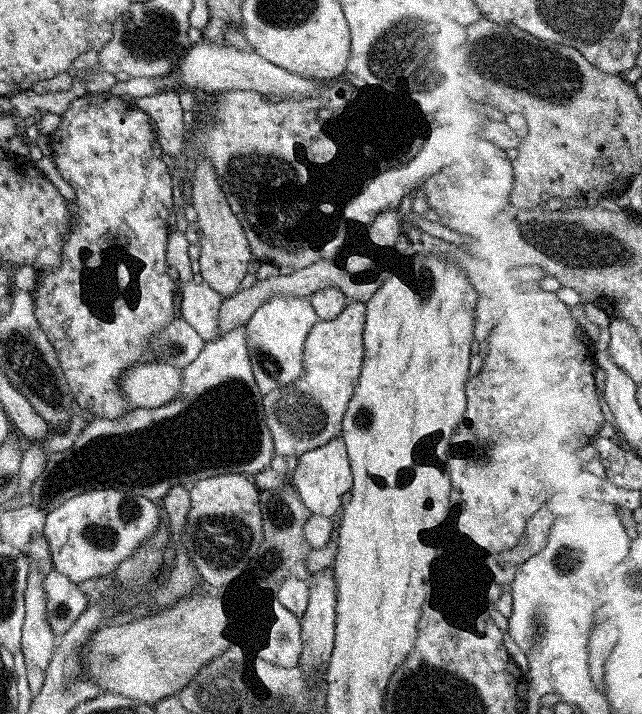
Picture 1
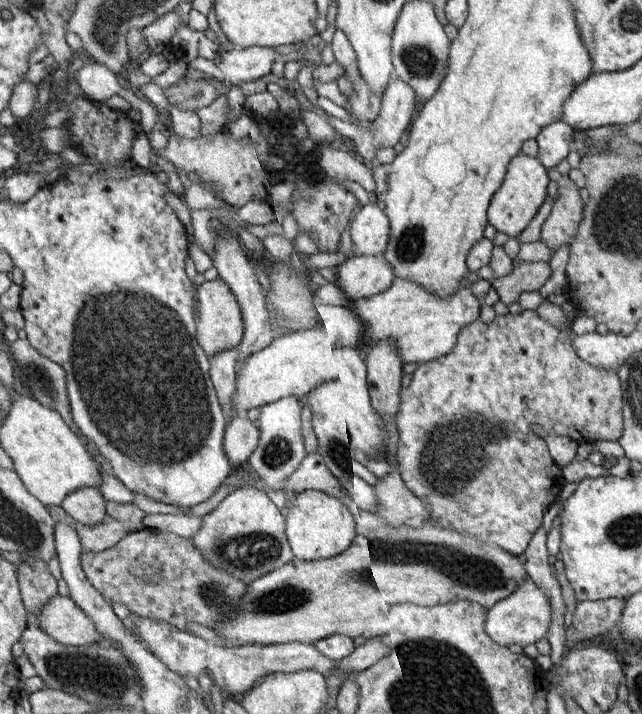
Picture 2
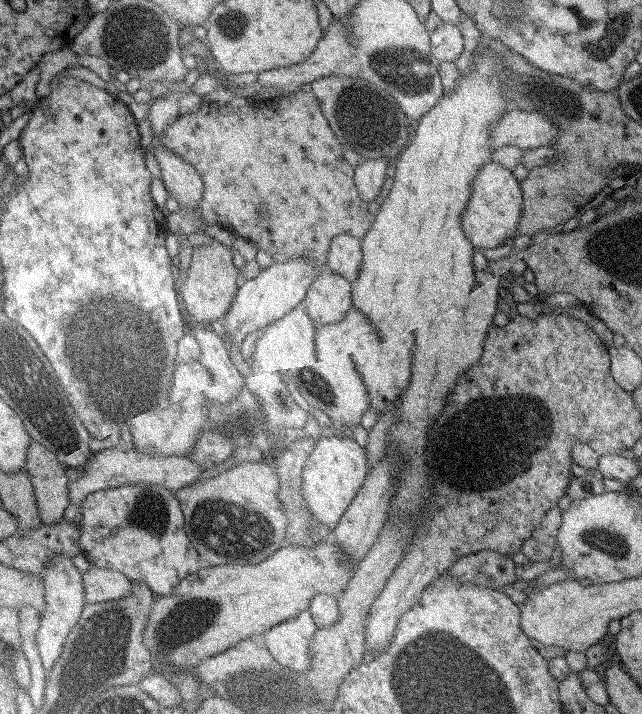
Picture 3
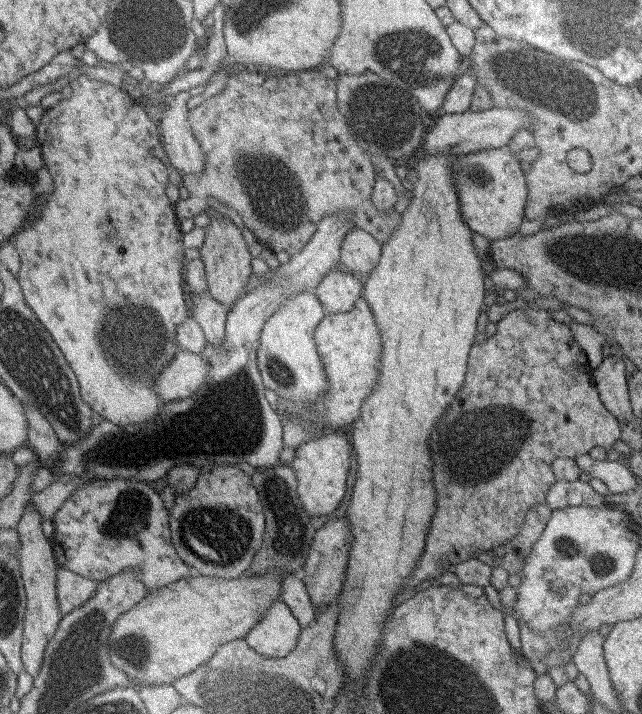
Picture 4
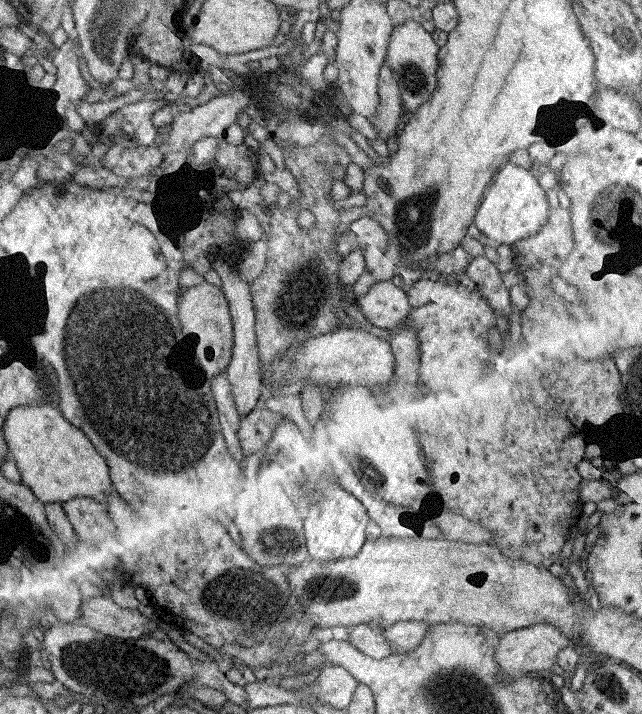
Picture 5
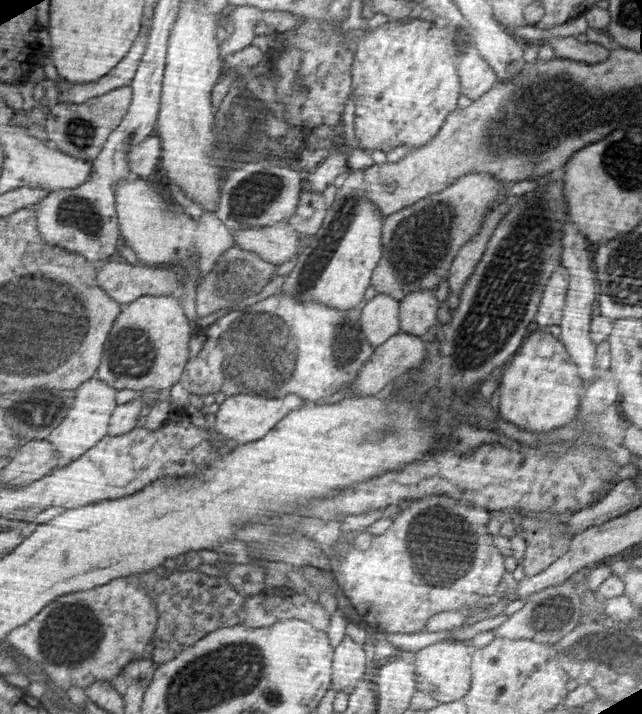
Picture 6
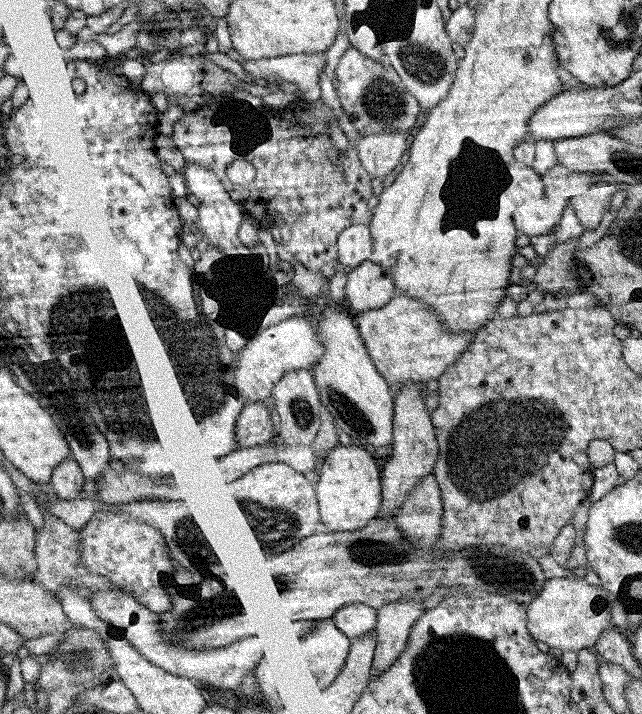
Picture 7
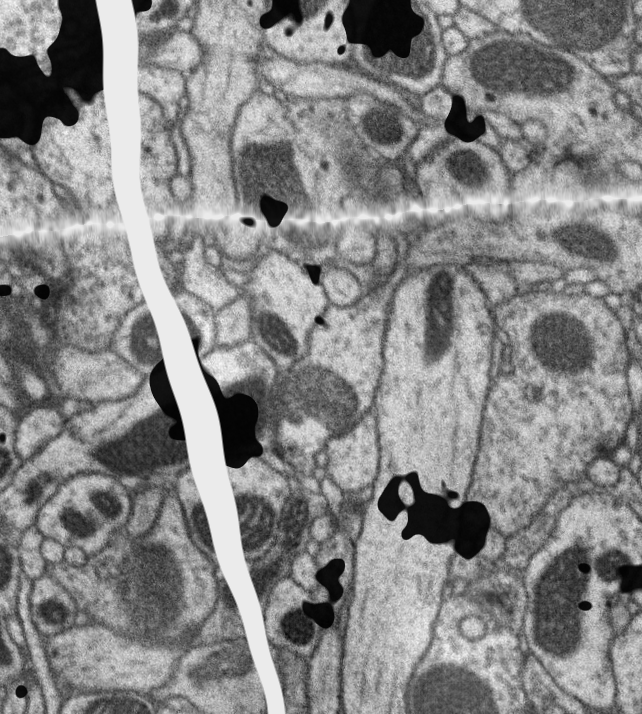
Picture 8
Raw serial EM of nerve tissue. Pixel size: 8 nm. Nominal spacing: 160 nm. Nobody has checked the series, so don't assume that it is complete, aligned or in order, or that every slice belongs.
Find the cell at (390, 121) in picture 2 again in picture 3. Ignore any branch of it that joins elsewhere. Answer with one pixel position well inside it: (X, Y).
(369, 176)

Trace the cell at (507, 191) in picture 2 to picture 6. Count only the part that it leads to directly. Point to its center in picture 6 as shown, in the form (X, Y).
(539, 392)

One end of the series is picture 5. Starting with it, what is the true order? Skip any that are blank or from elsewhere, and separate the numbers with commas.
5, 2, 7, 3, 4, 1, 8, 6

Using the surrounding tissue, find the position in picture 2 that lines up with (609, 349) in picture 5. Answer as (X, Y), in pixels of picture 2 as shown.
(605, 351)

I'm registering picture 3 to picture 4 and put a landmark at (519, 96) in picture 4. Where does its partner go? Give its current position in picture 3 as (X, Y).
(504, 104)

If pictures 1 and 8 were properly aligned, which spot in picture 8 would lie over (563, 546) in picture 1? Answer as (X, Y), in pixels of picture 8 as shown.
(577, 535)

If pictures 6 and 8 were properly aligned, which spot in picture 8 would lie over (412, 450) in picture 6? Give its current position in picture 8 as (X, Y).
(472, 321)

